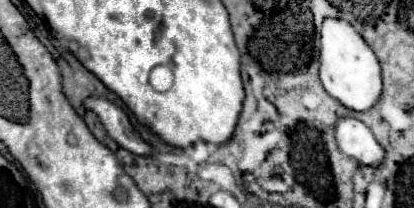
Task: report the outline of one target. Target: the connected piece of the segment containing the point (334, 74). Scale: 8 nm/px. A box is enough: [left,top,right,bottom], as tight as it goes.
[320,18,382,112]

